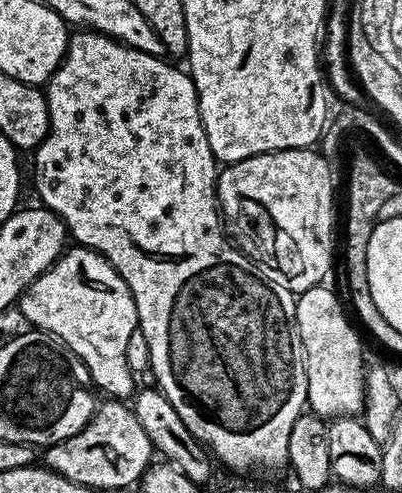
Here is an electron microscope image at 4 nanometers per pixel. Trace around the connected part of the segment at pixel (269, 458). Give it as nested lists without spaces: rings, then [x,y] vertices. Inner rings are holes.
[[[77,30],[69,37],[69,45],[65,51],[64,58],[61,59],[61,66],[55,70],[53,77],[44,85],[43,91],[47,98],[47,106],[49,107],[49,136],[41,143],[40,146],[32,153],[33,159],[33,184],[37,187],[37,196],[44,207],[49,208],[60,218],[65,224],[68,235],[73,236],[78,245],[82,248],[91,248],[101,256],[105,256],[109,260],[114,270],[122,276],[127,286],[130,287],[131,294],[134,296],[135,306],[138,308],[138,325],[139,330],[143,334],[143,338],[147,338],[147,346],[149,347],[149,367],[151,376],[154,376],[156,387],[167,398],[167,402],[171,402],[171,406],[175,406],[175,414],[179,414],[179,418],[183,418],[183,422],[187,426],[187,430],[191,430],[191,434],[200,444],[204,444],[206,449],[218,461],[222,460],[229,468],[234,468],[237,472],[249,472],[252,468],[273,468],[276,464],[284,465],[289,459],[287,454],[287,442],[291,442],[291,426],[295,426],[295,422],[307,408],[307,370],[305,369],[305,342],[302,340],[299,330],[297,329],[297,302],[295,293],[287,290],[287,286],[279,286],[279,282],[271,282],[271,278],[267,278],[267,274],[263,269],[254,264],[240,248],[231,243],[230,237],[223,231],[223,217],[219,211],[217,203],[217,174],[219,171],[219,161],[213,157],[211,146],[207,142],[207,134],[203,130],[203,122],[201,121],[201,111],[197,105],[197,88],[193,85],[193,77],[188,71],[172,68],[168,64],[168,59],[160,56],[152,56],[142,52],[128,48],[118,40],[113,40],[109,36],[103,36],[95,31]]]

